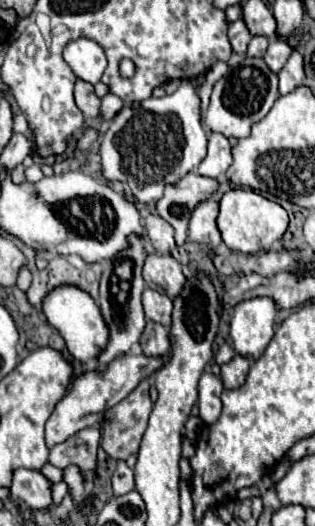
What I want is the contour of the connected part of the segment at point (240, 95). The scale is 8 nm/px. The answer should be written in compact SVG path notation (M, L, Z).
M255 57L243 59L237 67L233 67L225 77L221 77L213 85L211 103L203 123L211 131L223 133L225 137L237 137L237 139L247 137L253 123L261 121L273 107L275 99L279 97L277 85L279 85L277 75L271 73L271 69L267 69L267 63L263 59L255 59Z

